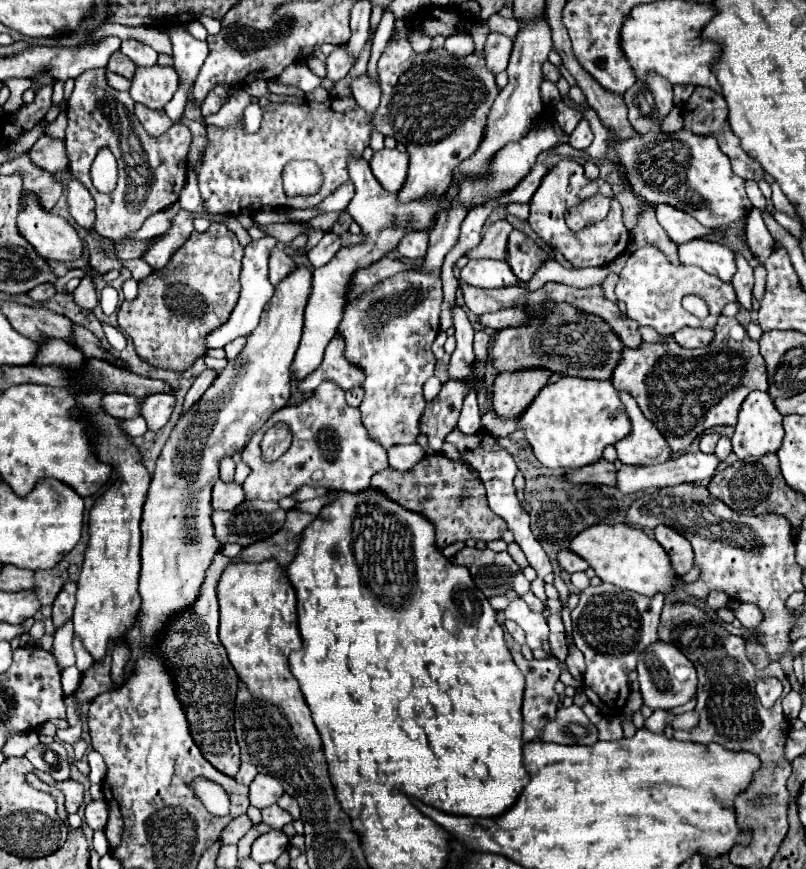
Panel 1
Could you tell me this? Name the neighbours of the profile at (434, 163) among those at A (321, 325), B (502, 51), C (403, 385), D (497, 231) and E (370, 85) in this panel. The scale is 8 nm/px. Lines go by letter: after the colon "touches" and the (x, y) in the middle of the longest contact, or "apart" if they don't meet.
A: touches (411, 200)
B: touches (485, 64)
C: touches (448, 187)
D: apart
E: touches (380, 96)

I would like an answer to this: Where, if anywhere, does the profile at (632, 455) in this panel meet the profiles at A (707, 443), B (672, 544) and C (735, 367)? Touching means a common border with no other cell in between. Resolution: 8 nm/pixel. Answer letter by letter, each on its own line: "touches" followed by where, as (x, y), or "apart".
A: apart
B: apart
C: touches (649, 420)

